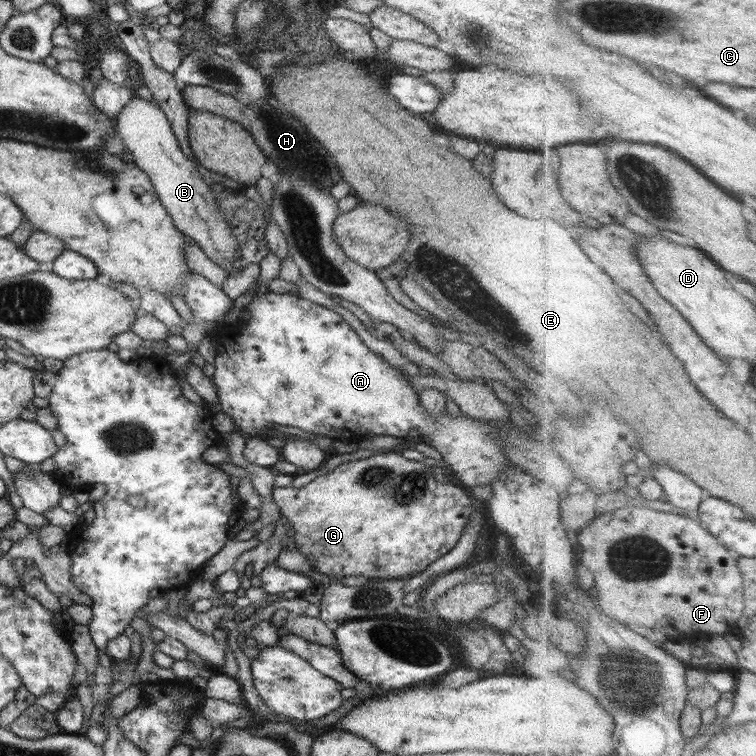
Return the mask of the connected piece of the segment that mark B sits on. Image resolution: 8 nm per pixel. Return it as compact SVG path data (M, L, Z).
M134 95L120 114L117 114L115 130L123 145L132 152L132 162L145 170L150 177L160 202L172 217L174 226L181 233L190 236L218 266L229 266L229 260L240 259L237 258L239 242L233 235L231 224L219 209L213 190L204 182L195 162L181 149L162 109Z

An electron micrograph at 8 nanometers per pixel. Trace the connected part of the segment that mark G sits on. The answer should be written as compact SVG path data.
M390 450L386 454L375 454L368 458L363 457L359 460L352 460L341 463L332 471L314 478L310 483L300 488L289 487L274 487L272 498L280 507L283 517L289 520L294 528L294 538L296 548L302 552L312 562L315 570L326 574L332 580L341 580L344 576L365 576L369 579L399 579L409 578L415 574L422 573L430 564L435 562L440 556L444 556L450 552L458 542L463 526L466 524L470 513L474 510L472 507L472 494L467 488L460 488L449 481L439 483L432 475L431 467L423 461L414 461L400 455L400 450Z

